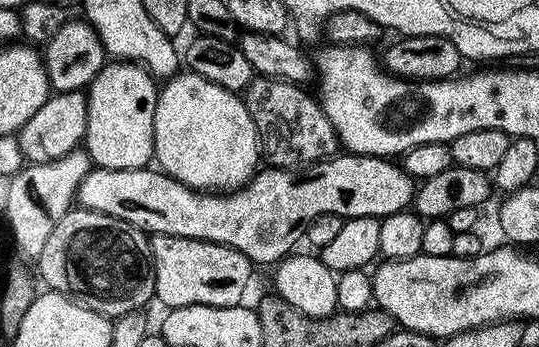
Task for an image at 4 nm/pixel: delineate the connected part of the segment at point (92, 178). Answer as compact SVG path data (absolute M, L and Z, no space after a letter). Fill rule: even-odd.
M337 153L325 157L307 167L273 167L257 170L256 174L242 187L227 193L193 191L185 183L178 182L171 175L159 169L139 167L138 169L106 169L96 167L88 172L82 185L76 190L75 202L85 211L106 213L118 217L139 231L153 235L173 235L183 239L197 239L207 243L221 243L238 249L253 264L275 265L281 259L293 254L296 242L306 235L306 225L323 215L341 215L343 219L354 217L374 217L381 220L385 215L409 210L413 206L417 180L405 171L399 162L379 155L354 155Z

